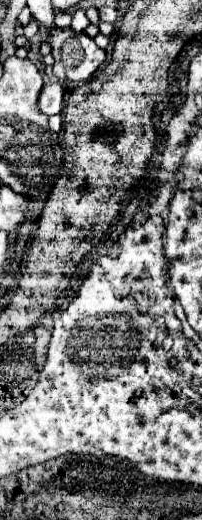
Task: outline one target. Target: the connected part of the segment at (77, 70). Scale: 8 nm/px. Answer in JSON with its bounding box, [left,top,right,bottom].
[47,28,105,82]

